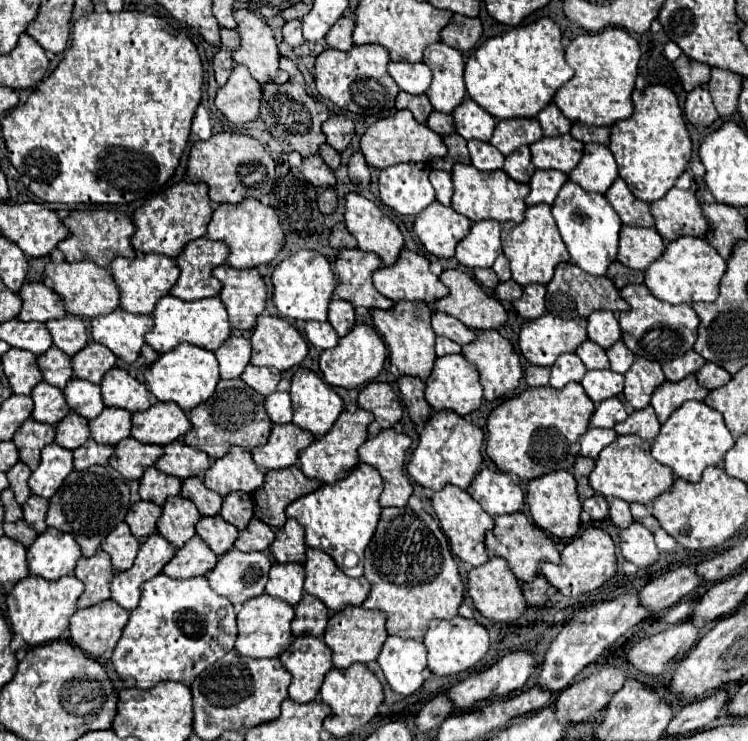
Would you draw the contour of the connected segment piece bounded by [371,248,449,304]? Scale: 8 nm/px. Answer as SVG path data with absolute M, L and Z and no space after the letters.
M407 248L401 250L395 264L381 266L371 278L375 288L393 302L419 300L433 304L449 292L429 270L429 260Z

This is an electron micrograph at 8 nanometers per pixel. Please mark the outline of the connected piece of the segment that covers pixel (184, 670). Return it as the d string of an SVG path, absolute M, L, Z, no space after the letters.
M159 574L141 584L141 600L137 608L129 614L127 628L123 630L123 636L119 638L119 644L113 650L111 662L121 680L133 678L135 686L143 690L153 688L161 680L173 680L191 686L193 680L207 666L211 666L213 662L223 658L229 650L233 650L235 636L237 636L235 608L223 596L211 592L205 576L175 580L167 578L165 574Z

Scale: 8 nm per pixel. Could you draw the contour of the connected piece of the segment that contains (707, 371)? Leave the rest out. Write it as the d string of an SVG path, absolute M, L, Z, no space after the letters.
M705 362L703 368L697 372L697 380L701 386L705 386L707 390L713 390L713 388L719 388L723 384L727 384L731 378L731 374L723 368L719 368L717 364L711 364L711 362Z

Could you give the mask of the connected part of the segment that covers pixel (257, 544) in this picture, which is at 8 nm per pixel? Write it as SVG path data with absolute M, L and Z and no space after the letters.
M253 518L251 524L247 524L247 528L239 532L239 538L235 540L235 548L239 548L241 552L267 550L273 538L275 538L275 532L259 518Z

